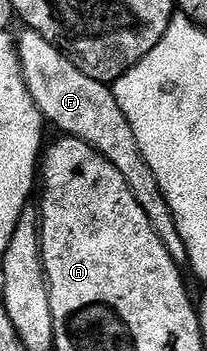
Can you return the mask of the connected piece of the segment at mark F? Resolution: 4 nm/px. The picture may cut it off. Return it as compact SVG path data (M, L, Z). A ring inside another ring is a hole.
M22 28L16 34L16 50L21 61L22 78L25 80L31 98L37 104L38 111L44 120L54 125L64 136L86 141L123 179L127 179L127 187L131 187L131 195L139 199L139 207L143 207L143 215L151 219L151 227L155 227L155 235L167 247L171 259L179 267L189 264L187 249L183 247L183 239L179 236L179 227L175 227L175 219L171 209L163 199L163 191L159 191L159 183L147 167L143 159L143 151L139 151L139 143L135 143L135 131L131 131L131 123L127 123L127 115L119 107L112 88L106 82L91 79L91 75L83 75L75 63L71 63L65 54L57 50L43 35L33 29Z

